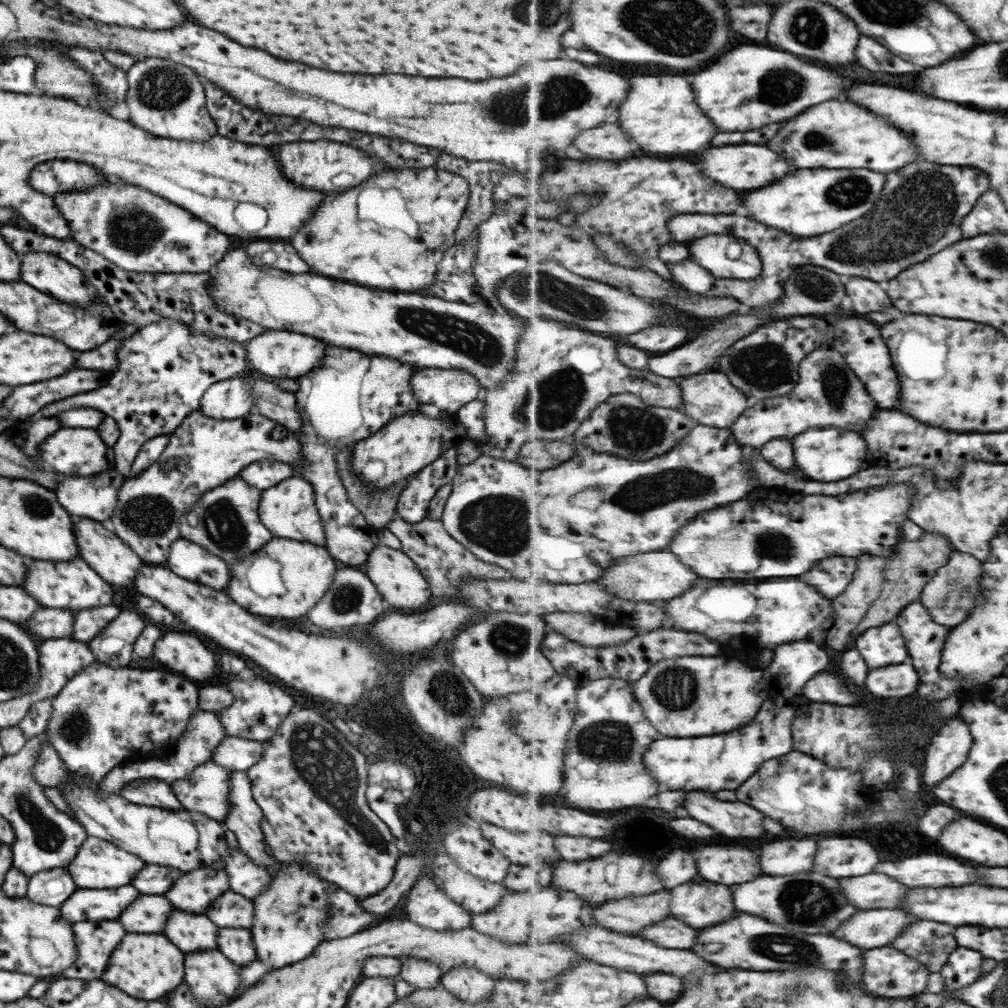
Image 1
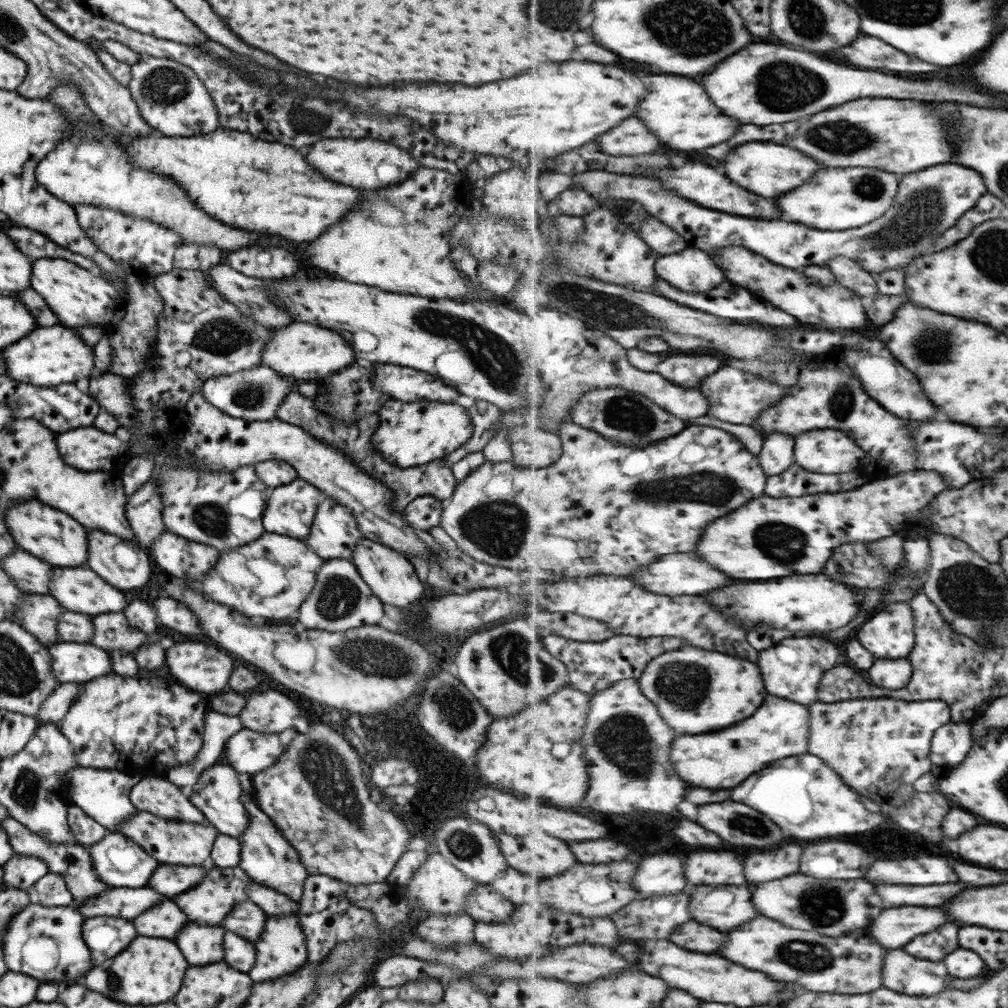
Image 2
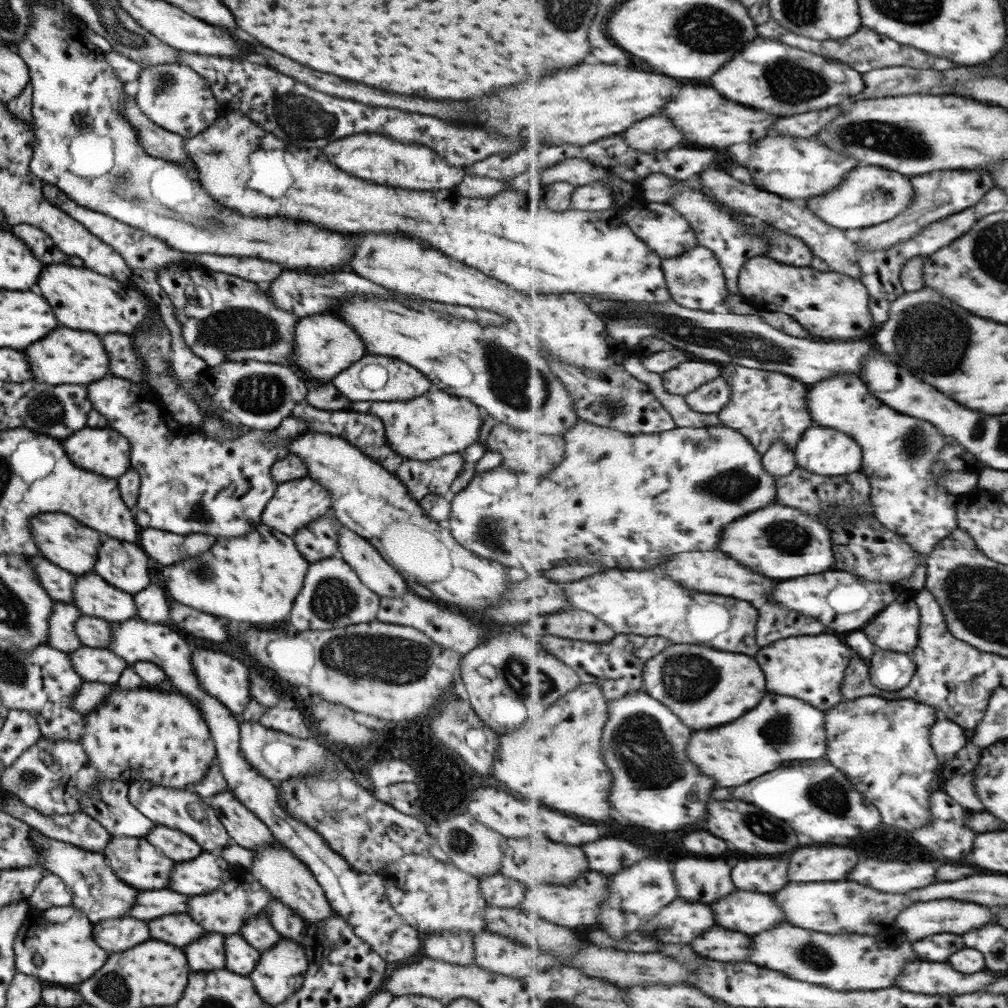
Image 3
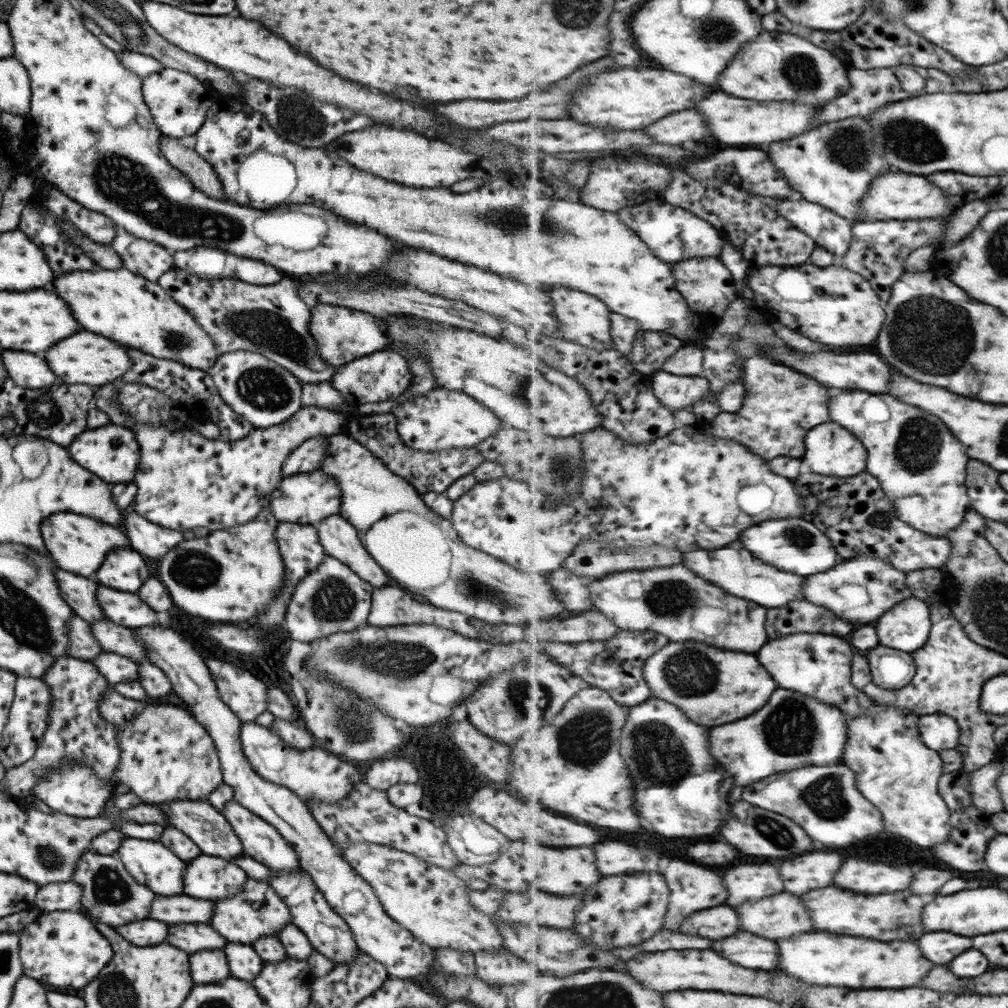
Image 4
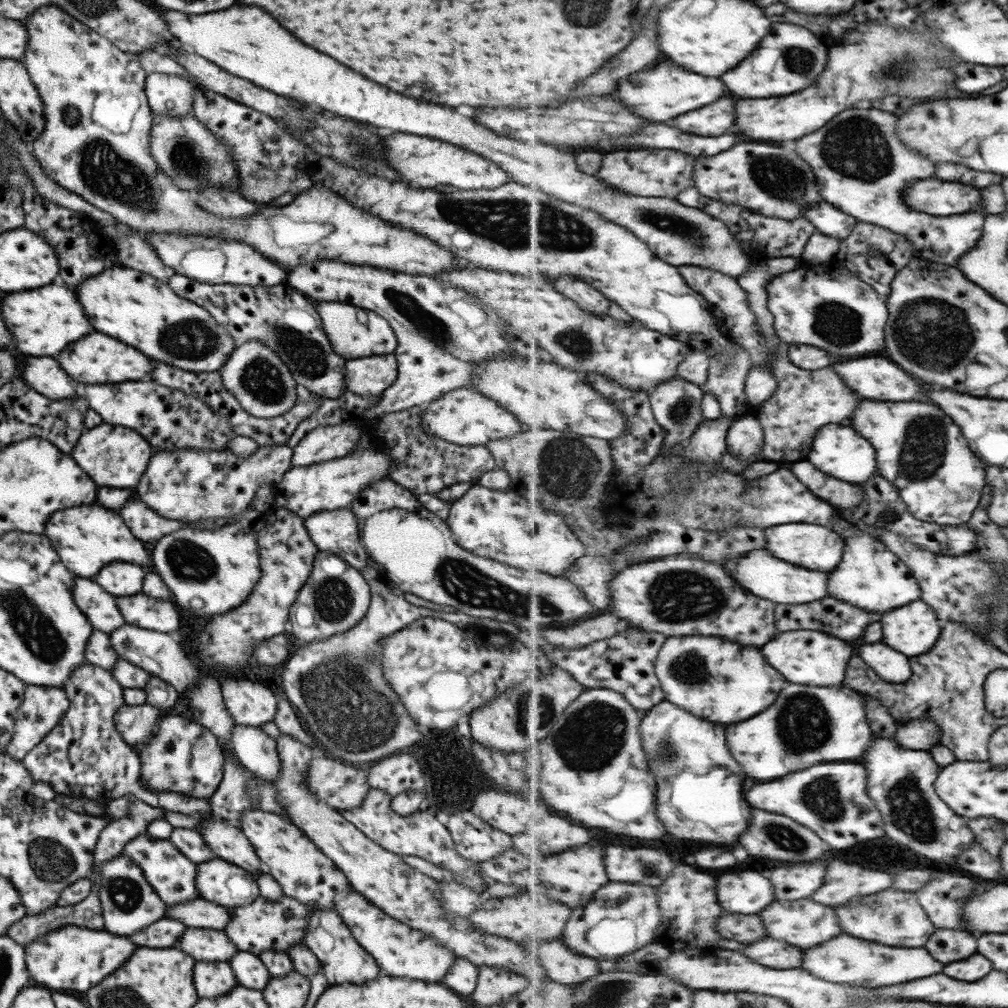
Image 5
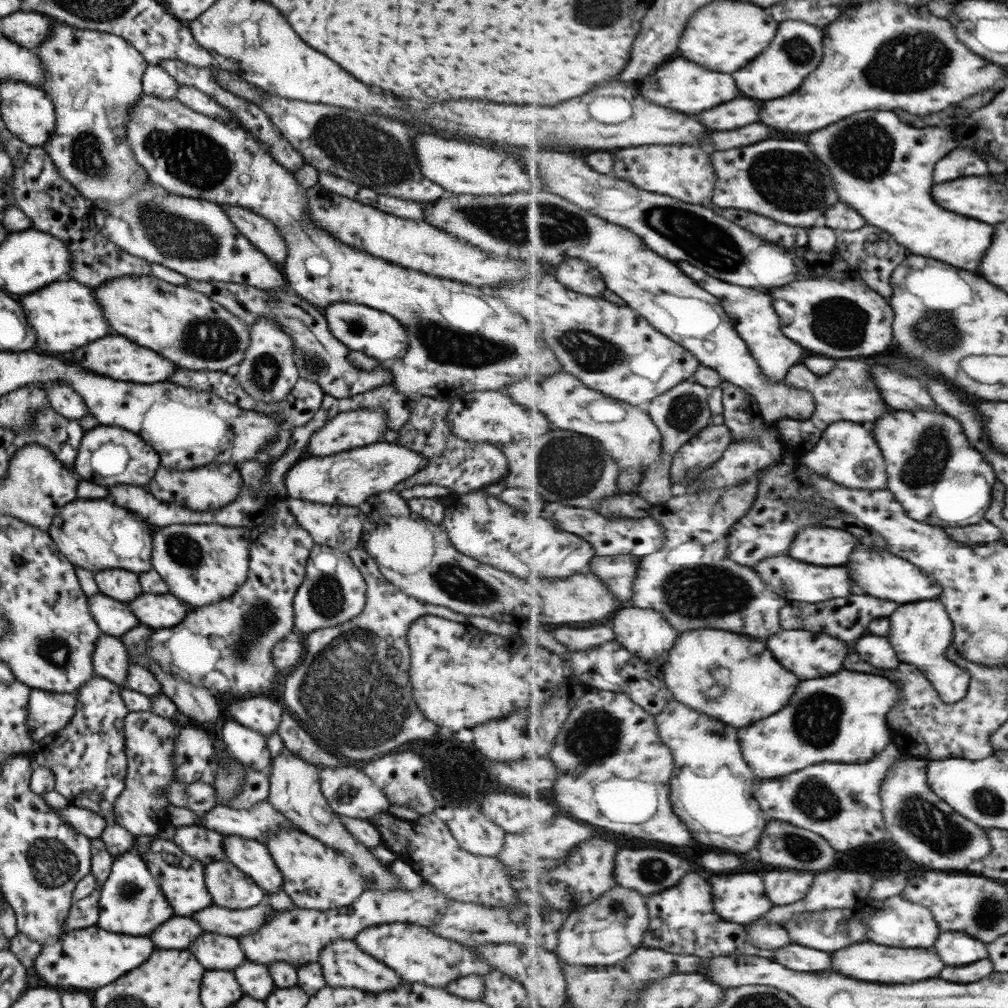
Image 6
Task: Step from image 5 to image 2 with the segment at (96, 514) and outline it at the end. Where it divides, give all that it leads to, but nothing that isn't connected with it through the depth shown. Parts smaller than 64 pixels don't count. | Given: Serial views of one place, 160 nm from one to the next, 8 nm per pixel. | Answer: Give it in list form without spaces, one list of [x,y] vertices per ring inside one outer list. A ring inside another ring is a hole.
[[[21,500],[9,505],[4,512],[4,524],[15,544],[53,566],[69,567],[85,564],[87,556],[86,528],[64,512],[53,510],[39,500]]]

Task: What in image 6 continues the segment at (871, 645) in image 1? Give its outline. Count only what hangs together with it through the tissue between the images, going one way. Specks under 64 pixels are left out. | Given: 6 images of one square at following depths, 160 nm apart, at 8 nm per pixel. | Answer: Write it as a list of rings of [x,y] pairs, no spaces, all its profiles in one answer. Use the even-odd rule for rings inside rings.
[[[936,599],[917,601],[897,608],[888,619],[891,620],[888,639],[897,651],[899,660],[924,671],[945,702],[953,704],[964,699],[972,677],[971,673],[955,665],[949,658],[948,650],[954,640],[954,624],[945,605]]]

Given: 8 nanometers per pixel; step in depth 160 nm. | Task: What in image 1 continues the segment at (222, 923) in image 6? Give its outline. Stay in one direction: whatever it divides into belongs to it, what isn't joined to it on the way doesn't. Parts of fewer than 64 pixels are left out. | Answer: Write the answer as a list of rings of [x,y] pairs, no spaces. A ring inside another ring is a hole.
[[[120,886],[113,889],[75,889],[67,899],[58,906],[60,915],[68,920],[71,924],[79,921],[97,920],[115,920],[117,914],[121,914],[121,910],[127,906],[127,902],[133,902],[133,894],[139,894],[137,890],[133,890],[133,886]]]

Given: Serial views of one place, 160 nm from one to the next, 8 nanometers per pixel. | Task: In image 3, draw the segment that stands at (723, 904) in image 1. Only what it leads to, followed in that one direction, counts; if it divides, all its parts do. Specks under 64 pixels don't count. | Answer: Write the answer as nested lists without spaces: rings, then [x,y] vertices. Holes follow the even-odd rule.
[[[736,889],[709,904],[719,926],[745,934],[759,934],[788,922],[784,910],[771,893]]]

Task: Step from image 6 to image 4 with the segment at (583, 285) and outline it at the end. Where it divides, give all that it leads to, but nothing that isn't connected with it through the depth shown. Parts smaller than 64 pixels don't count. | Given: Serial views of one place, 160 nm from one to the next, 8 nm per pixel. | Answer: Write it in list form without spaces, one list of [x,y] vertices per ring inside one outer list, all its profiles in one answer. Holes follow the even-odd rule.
[[[566,286],[551,288],[549,293],[553,297],[553,307],[556,309],[557,318],[561,320],[560,332],[563,332],[565,341],[571,341],[599,352],[615,348],[611,334],[612,310],[608,304],[596,296]]]

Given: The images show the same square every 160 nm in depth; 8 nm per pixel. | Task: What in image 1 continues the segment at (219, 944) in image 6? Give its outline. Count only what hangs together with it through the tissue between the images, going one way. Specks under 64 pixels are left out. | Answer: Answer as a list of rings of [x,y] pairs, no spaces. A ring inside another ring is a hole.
[[[137,896],[117,918],[125,932],[151,934],[161,932],[167,914],[171,912],[169,902],[163,896]]]

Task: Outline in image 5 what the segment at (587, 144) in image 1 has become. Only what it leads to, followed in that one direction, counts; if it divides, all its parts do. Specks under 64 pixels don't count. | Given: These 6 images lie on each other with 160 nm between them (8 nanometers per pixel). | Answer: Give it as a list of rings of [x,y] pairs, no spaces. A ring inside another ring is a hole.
[[[721,98],[717,104],[709,104],[709,108],[677,116],[677,120],[671,124],[683,132],[697,136],[721,136],[735,124],[735,102]]]

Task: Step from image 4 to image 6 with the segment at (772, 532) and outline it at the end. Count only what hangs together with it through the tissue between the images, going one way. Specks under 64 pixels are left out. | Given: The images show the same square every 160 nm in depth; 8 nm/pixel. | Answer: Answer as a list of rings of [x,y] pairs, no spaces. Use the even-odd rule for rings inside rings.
[[[813,524],[799,529],[788,555],[825,567],[841,566],[851,560],[858,542],[851,531]]]

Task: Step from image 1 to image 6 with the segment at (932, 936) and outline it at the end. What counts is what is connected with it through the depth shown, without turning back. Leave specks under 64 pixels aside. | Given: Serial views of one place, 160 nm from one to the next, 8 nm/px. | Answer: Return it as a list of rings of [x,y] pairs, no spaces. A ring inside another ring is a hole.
[[[943,932],[935,944],[937,952],[949,966],[973,964],[977,960],[989,958],[988,945],[966,932]]]

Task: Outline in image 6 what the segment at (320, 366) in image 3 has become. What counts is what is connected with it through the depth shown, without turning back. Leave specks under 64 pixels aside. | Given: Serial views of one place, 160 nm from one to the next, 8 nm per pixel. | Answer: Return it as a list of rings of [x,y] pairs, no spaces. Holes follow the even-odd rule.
[[[337,302],[320,309],[329,332],[348,350],[363,352],[378,361],[395,358],[407,348],[407,333],[388,313],[373,311],[362,304]]]

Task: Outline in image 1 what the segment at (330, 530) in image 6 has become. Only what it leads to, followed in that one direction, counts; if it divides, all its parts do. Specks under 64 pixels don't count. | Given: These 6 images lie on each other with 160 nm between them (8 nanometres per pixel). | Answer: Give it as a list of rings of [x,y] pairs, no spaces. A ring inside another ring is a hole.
[[[378,541],[369,552],[364,564],[364,573],[374,584],[386,606],[391,604],[393,608],[413,610],[413,608],[423,608],[429,602],[429,598],[431,598],[430,584],[421,576],[413,561],[401,550],[391,549]]]

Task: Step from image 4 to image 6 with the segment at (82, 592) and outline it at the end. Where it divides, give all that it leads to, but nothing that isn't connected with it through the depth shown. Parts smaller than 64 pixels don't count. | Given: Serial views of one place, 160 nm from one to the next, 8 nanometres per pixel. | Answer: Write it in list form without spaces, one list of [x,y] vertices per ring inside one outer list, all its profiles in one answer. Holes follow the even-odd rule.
[[[99,592],[86,597],[88,611],[101,634],[119,637],[124,632],[136,627],[139,622],[129,612],[127,604]]]

